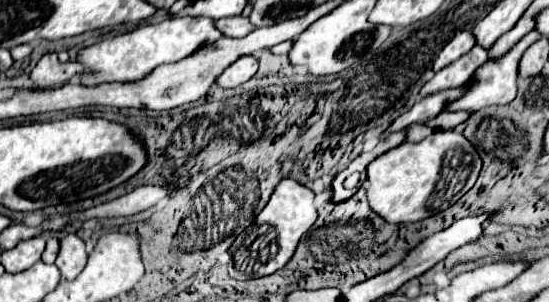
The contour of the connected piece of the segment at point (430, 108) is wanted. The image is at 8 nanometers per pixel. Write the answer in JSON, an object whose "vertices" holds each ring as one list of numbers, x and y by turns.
{"vertices":[[463,85,463,87,459,87,459,89,449,89,449,91,443,91,443,93,435,93,435,95,431,95,431,97,425,97,425,99,417,101,407,113,403,113,401,117,397,117,397,119,389,125,389,129,387,129,383,135,401,131,401,129,405,129,407,125,411,125,411,123,415,123,415,121,427,123,427,121,435,119,435,117,443,111,445,103,455,101,457,97,461,97,461,93,465,91,465,87,467,87,467,85]]}

